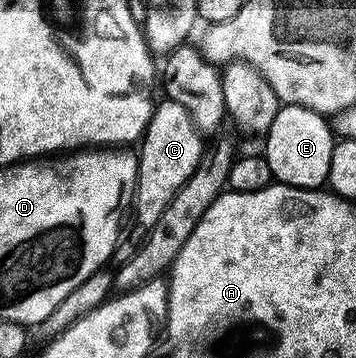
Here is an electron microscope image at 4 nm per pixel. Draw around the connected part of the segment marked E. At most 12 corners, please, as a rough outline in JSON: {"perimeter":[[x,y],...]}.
{"perimeter":[[284,105],[262,156],[281,185],[328,180],[334,129]]}

